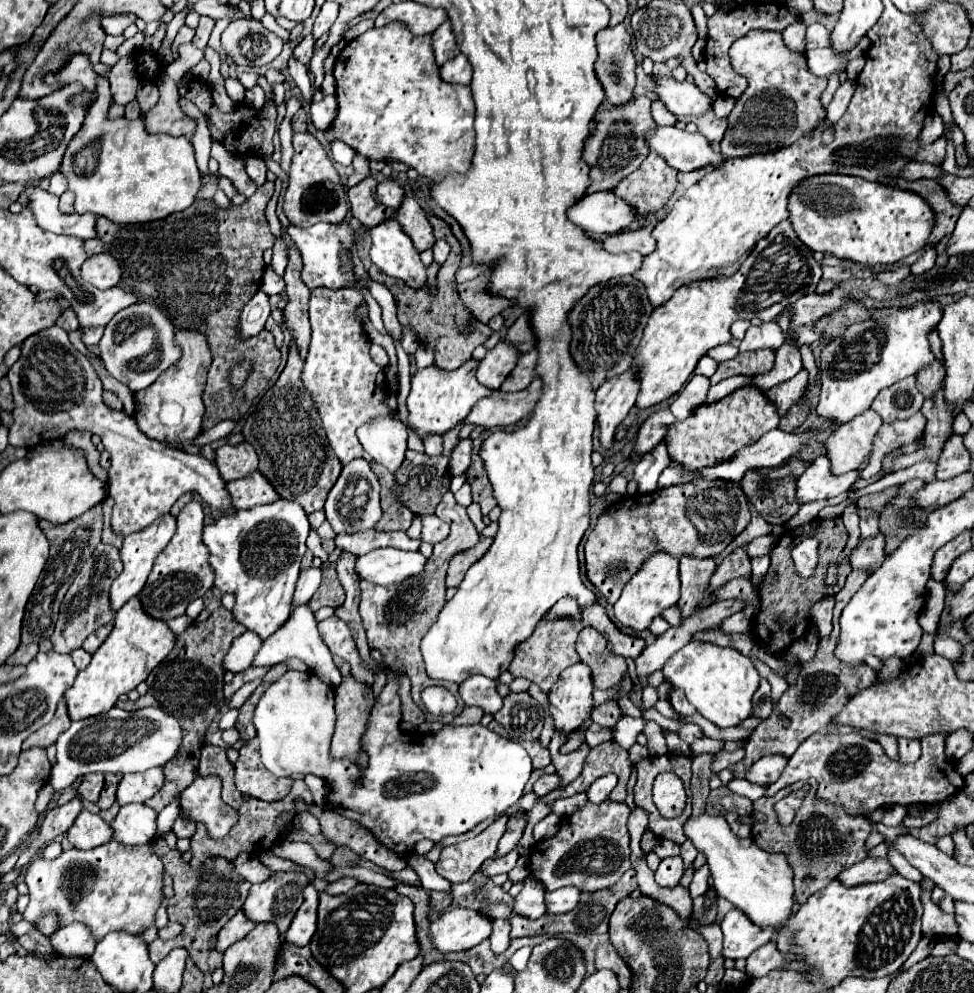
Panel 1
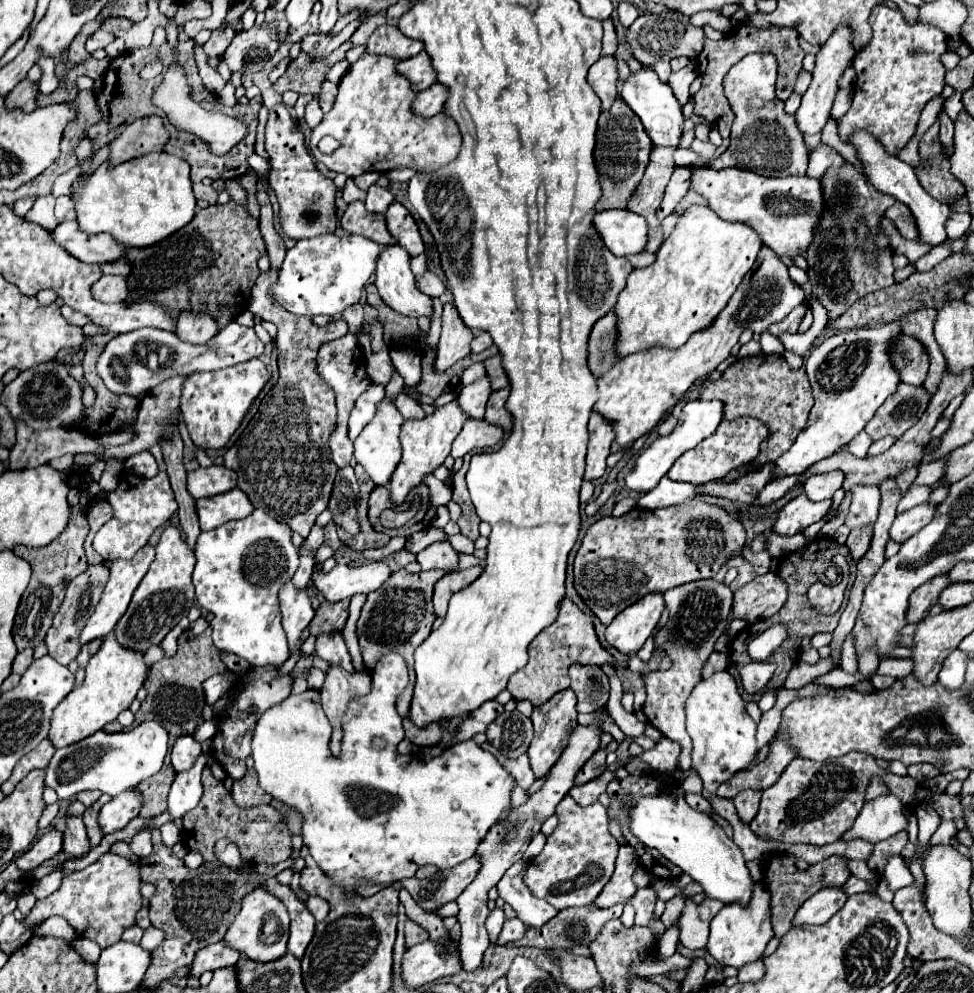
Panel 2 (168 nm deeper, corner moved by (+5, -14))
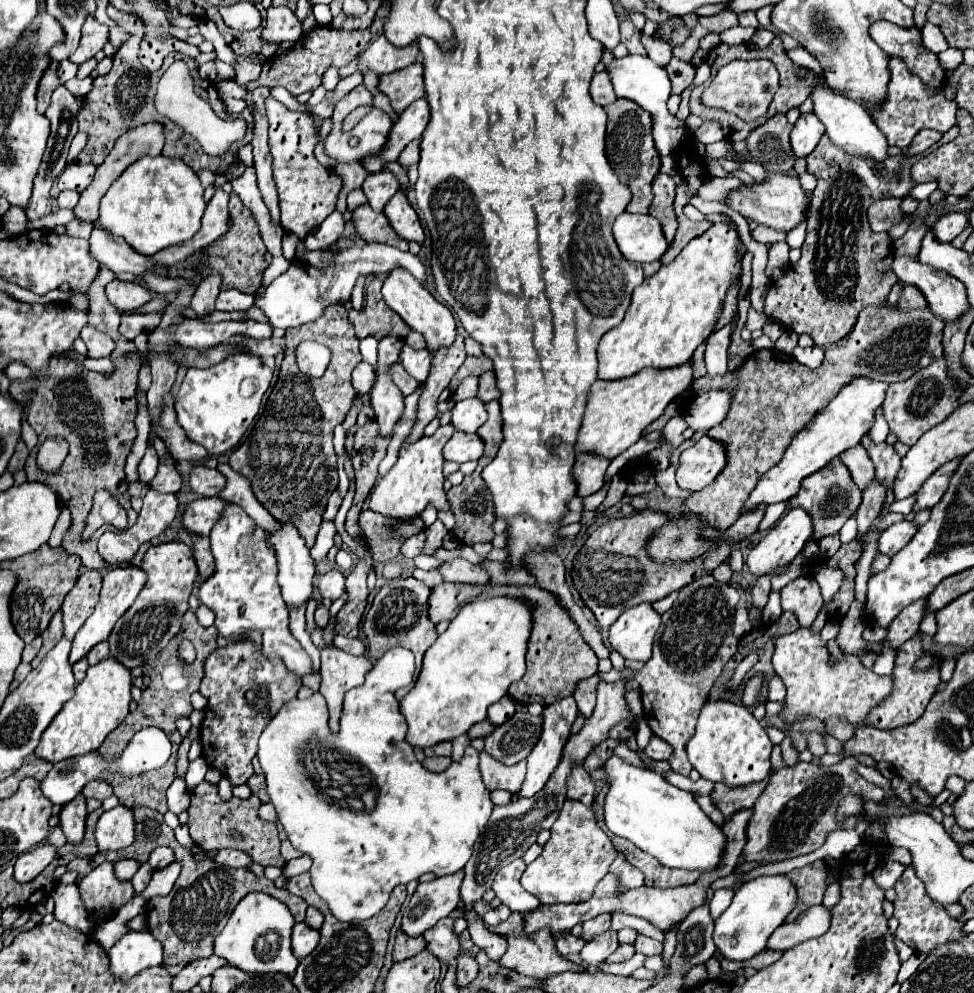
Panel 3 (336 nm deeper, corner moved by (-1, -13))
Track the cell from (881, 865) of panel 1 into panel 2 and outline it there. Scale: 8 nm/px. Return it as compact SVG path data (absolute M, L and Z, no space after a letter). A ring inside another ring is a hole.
M840 887L824 889L816 895L812 895L794 915L792 927L808 927L808 925L824 925L828 919L840 911L840 907L846 903L846 895Z

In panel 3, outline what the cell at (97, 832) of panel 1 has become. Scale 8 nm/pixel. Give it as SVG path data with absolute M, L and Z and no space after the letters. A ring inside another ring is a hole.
M78 794L74 802L68 802L60 812L60 828L66 834L70 844L80 844L84 838L84 822L86 822L86 798Z

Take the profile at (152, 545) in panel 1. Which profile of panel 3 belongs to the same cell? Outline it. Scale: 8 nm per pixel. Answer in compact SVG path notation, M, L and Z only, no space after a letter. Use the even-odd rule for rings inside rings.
M114 566L108 568L108 572L104 574L104 582L102 582L102 590L100 590L100 600L96 604L96 610L92 612L92 616L84 622L84 626L78 630L78 634L74 636L72 642L72 652L70 652L70 664L78 662L80 658L84 658L92 646L96 646L102 640L108 640L114 624L118 622L118 618L134 604L138 592L144 588L146 584L146 572L138 566Z

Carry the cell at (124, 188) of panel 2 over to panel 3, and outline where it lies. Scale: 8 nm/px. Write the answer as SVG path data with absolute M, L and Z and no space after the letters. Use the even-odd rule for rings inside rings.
M144 156L130 164L100 202L98 224L114 236L122 236L136 252L152 256L158 250L190 240L202 226L206 202L196 172L180 158Z

